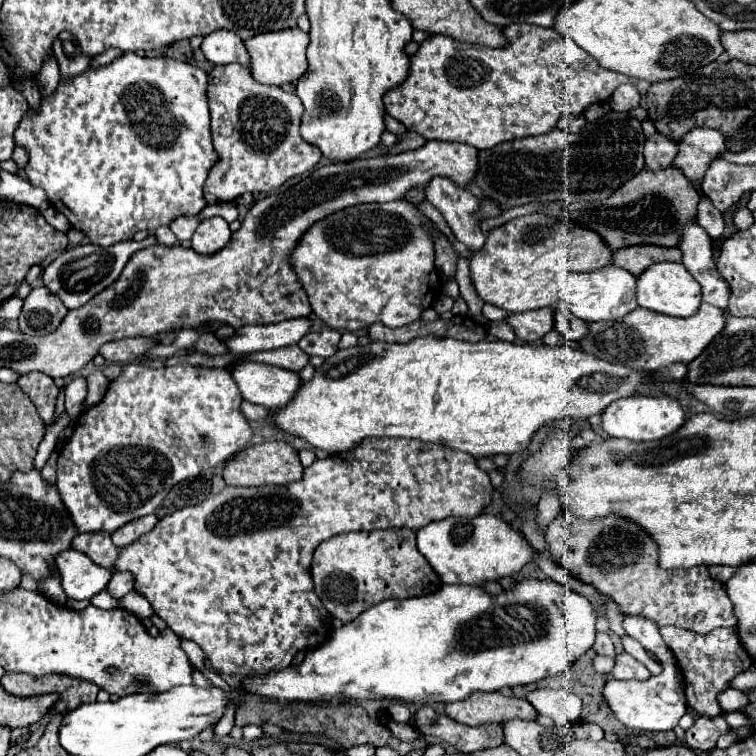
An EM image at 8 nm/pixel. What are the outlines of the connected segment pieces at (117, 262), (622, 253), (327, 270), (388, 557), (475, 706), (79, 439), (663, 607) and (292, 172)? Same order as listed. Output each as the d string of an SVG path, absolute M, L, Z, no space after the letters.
M119 242L113 244L109 248L101 248L97 244L77 244L77 246L69 246L67 250L63 250L43 272L43 284L55 294L59 296L59 300L69 308L79 308L83 304L87 304L97 292L105 290L109 284L117 282L117 278L121 276L121 270L125 268L127 260L131 258L133 252L137 252L137 242Z
M639 244L633 248L619 248L613 256L613 264L619 268L625 268L633 276L639 276L645 268L657 262L681 262L681 250L679 248L665 248L665 246L653 246L653 244Z
M407 200L351 206L313 224L291 254L291 264L309 294L315 316L335 330L349 332L367 328L373 322L383 322L385 326L399 328L417 320L419 316L427 322L437 320L437 312L427 309L441 288L441 280L435 270L433 236L429 236L429 224L431 220Z
M409 528L337 534L317 546L311 562L311 576L315 594L327 612L341 622L355 620L381 600L433 594L441 586L439 576L417 550L415 532Z
M475 692L473 696L447 704L445 714L461 724L467 726L481 726L487 722L499 722L513 718L535 720L537 710L525 700L515 696L503 696L501 692Z
M141 362L123 364L121 374L111 380L103 400L77 418L73 434L59 454L57 488L79 532L105 530L113 534L129 520L155 512L177 482L197 476L205 468L243 450L253 432L239 404L241 392L227 368L189 364L149 368Z
M561 512L547 528L545 542L555 562L617 602L625 616L641 616L653 620L657 626L671 624L697 634L737 626L725 584L713 580L705 566L693 570L661 570L657 566L657 544L629 520L609 516L601 522L587 522Z
M227 64L215 66L209 72L207 96L213 146L219 154L219 162L211 168L205 182L205 198L209 204L233 202L245 192L271 192L319 162L321 152L299 134L303 104L297 100L297 94L285 92L279 86L259 84L247 66Z

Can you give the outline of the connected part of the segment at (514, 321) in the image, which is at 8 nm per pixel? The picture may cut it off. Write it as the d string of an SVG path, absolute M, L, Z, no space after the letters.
M553 308L509 314L507 322L513 326L517 340L531 344L541 340L553 328Z

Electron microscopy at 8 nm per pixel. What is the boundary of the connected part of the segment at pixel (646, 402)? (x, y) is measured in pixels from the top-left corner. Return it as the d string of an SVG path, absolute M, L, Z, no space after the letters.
M629 396L609 404L601 414L601 422L603 422L601 424L603 430L609 436L629 438L633 442L649 442L649 440L665 438L677 428L681 428L685 422L685 414L681 404L669 396Z

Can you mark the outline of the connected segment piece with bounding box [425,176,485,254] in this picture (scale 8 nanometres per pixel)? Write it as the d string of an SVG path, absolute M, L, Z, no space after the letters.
M437 176L425 188L425 196L441 210L455 238L463 242L471 254L483 248L485 234L481 232L479 222L473 218L473 212L479 208L479 200L473 192L457 188L451 180Z

